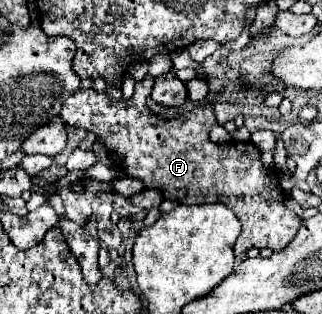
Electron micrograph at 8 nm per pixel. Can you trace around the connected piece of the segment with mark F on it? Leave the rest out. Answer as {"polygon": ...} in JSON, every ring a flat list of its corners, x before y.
{"polygon":[[136,82,133,98,129,102,115,102,107,92,95,92,93,88,77,90,77,94,71,94,65,100,61,118,71,126,91,130,97,134,97,138,103,138,107,142,109,152,113,152,119,158,119,166,123,166,129,176,143,180,147,188,161,188,165,192,165,200,177,200,181,204,209,204,209,202,227,204,243,224,241,236,235,242,237,256,241,256,249,248,271,248,271,250,285,248,297,234,301,226,301,218,297,218,291,210,283,206,281,188,269,190,265,186,269,172,265,170,259,158,259,148,251,142,233,142,233,140,227,144,213,144,209,140,209,132,217,122,211,104,205,104,181,118,165,122,147,110,146,101,147,98,139,96,139,82]]}

